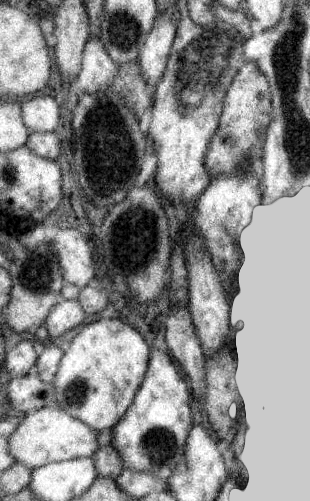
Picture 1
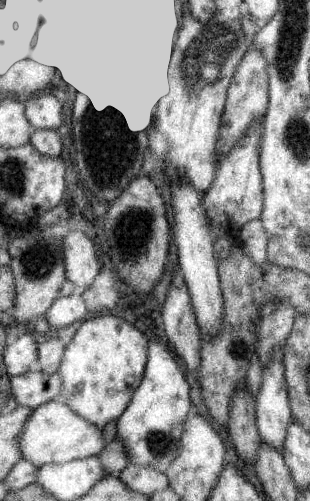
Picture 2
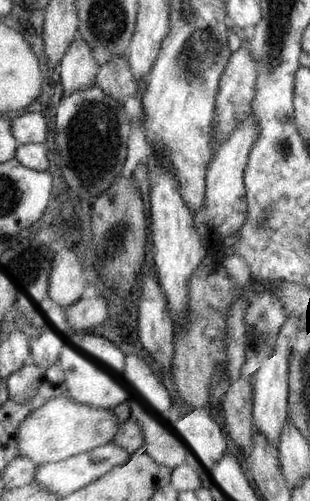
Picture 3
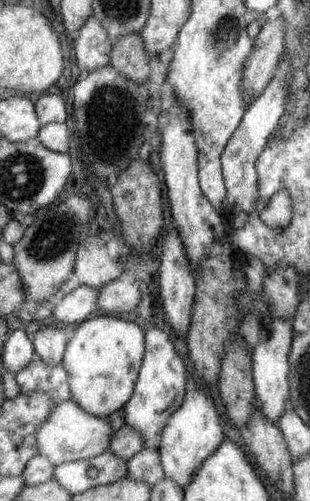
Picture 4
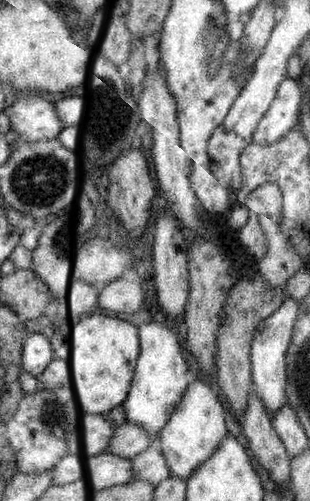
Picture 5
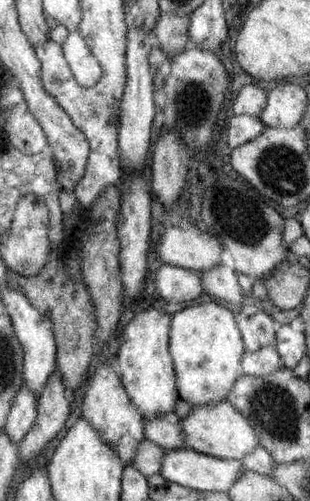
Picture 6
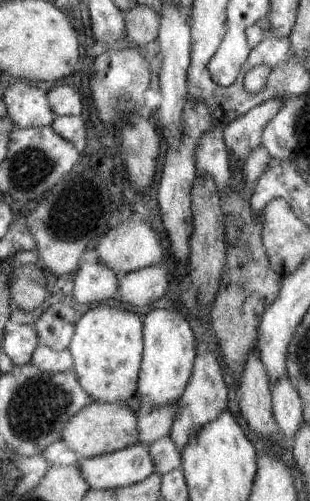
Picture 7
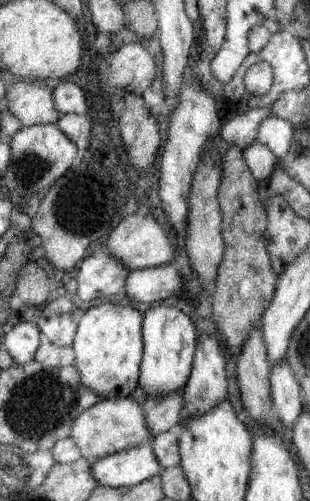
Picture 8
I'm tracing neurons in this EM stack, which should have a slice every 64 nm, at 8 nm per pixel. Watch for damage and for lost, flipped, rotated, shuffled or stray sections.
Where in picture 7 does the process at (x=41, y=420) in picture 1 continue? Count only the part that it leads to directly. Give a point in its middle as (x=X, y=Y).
(x=102, y=428)

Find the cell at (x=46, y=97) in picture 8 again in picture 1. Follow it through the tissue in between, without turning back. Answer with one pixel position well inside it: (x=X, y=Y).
(x=0, y=125)

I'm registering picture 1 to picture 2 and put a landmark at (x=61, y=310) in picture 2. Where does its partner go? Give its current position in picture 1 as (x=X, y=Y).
(x=61, y=310)

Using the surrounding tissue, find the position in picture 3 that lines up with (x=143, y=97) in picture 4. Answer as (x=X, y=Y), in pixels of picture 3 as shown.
(x=128, y=107)

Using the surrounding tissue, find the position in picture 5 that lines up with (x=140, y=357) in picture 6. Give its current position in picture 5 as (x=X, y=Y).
(x=167, y=363)

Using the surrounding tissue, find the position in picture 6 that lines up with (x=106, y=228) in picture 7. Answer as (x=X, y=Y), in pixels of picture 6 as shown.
(x=202, y=225)

